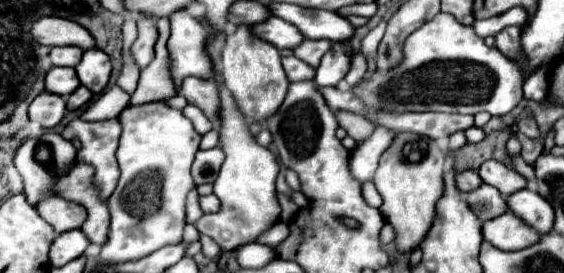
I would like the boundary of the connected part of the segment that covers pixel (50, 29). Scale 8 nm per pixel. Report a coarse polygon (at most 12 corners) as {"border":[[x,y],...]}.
{"border":[[37,18],[31,36],[43,46],[95,46],[83,26]]}

